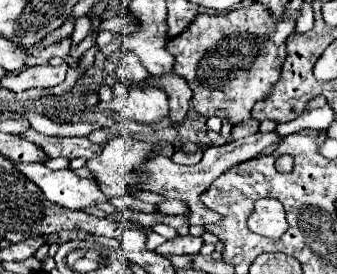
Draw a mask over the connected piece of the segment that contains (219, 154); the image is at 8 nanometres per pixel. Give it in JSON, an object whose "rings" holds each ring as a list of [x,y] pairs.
{"rings":[[[268,132],[268,134],[254,134],[254,136],[248,136],[248,138],[242,138],[242,140],[232,140],[232,142],[226,142],[222,146],[208,146],[208,150],[204,150],[204,158],[196,164],[196,166],[180,166],[180,164],[174,164],[170,158],[166,156],[152,156],[148,162],[144,162],[142,170],[148,172],[148,182],[144,184],[146,190],[150,192],[158,192],[166,198],[174,198],[174,200],[182,200],[186,206],[188,206],[188,214],[186,214],[186,220],[190,226],[198,224],[198,226],[204,226],[204,224],[216,224],[220,218],[216,212],[208,210],[204,206],[204,202],[200,202],[200,194],[204,194],[204,190],[208,190],[208,186],[226,170],[230,170],[232,166],[244,162],[244,160],[250,160],[252,156],[258,156],[258,152],[262,152],[266,146],[274,144],[274,142],[280,142],[282,138],[276,134],[276,132]]]}

